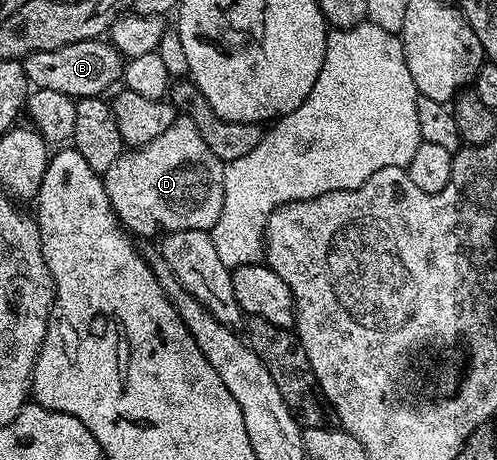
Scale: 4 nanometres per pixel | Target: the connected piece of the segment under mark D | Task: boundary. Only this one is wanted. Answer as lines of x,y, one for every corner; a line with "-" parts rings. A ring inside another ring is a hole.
185,116
175,117
172,128
168,128
152,140
152,144
144,144
137,148
127,149
108,168
104,175
106,191
110,207
113,208
118,221
131,235
142,240
154,240
181,230
205,230
209,232
220,220
220,208
224,208
224,172
226,167
204,144
204,136
196,132
196,124

